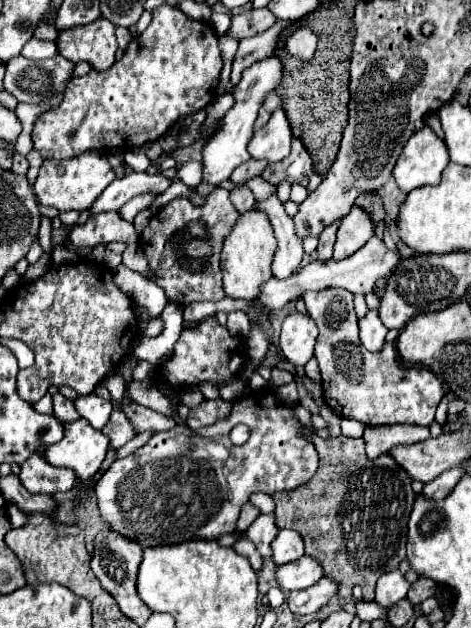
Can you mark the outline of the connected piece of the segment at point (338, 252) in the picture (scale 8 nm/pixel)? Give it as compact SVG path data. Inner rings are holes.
M354 207L348 213L348 231L340 231L336 245L334 245L334 259L346 259L354 255L368 239L374 235L374 225L366 211Z

